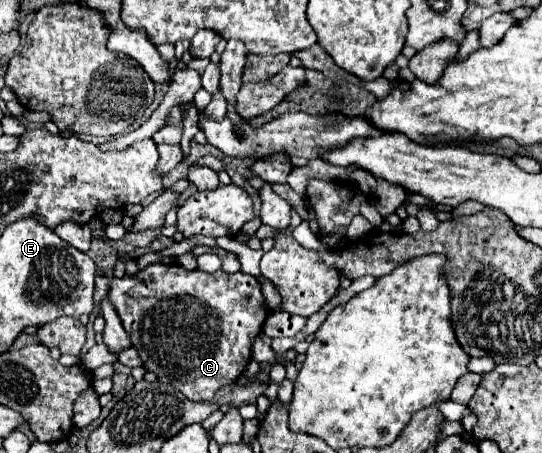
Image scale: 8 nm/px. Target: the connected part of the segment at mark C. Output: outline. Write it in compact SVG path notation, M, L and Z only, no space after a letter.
M151 264L135 276L113 278L109 282L107 296L119 314L133 348L139 352L143 368L157 374L159 382L173 384L179 392L195 402L211 400L219 388L235 382L243 374L247 362L251 360L251 342L255 334L261 332L267 318L265 298L259 282L243 272L227 274L217 270L207 274L201 270L187 272L179 264Z

